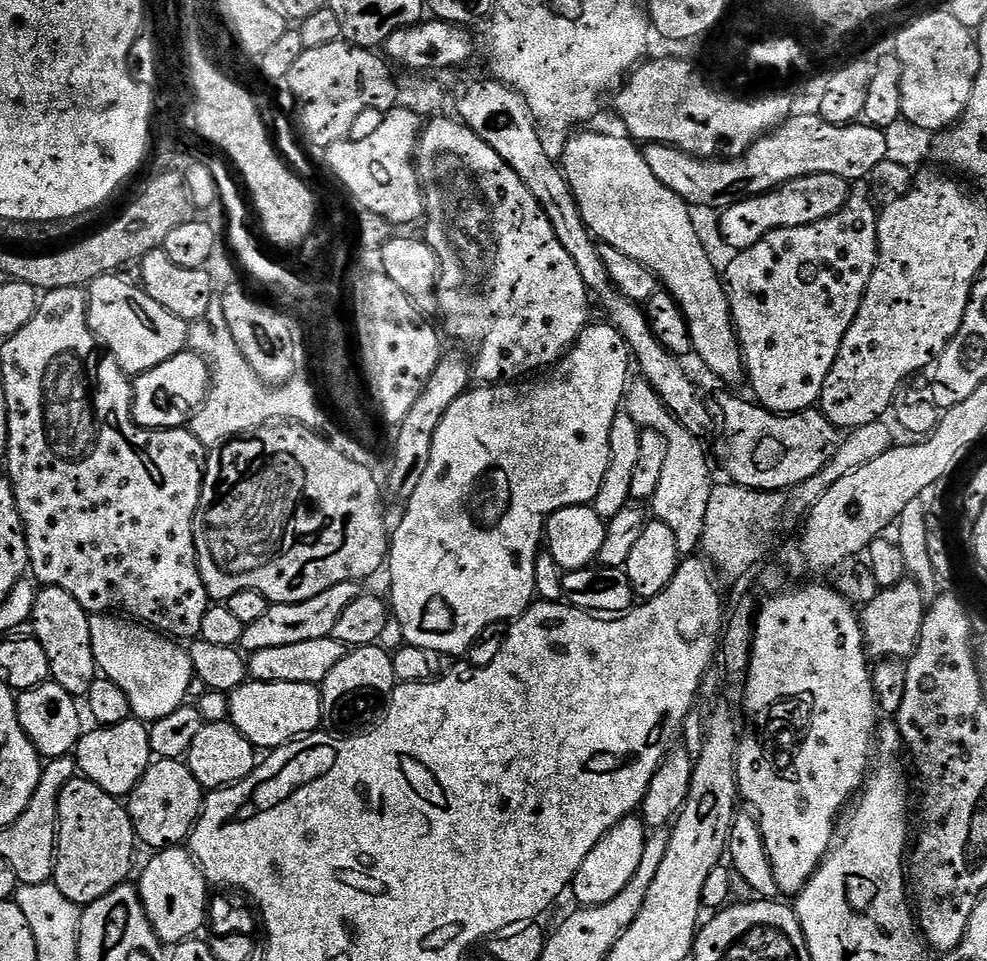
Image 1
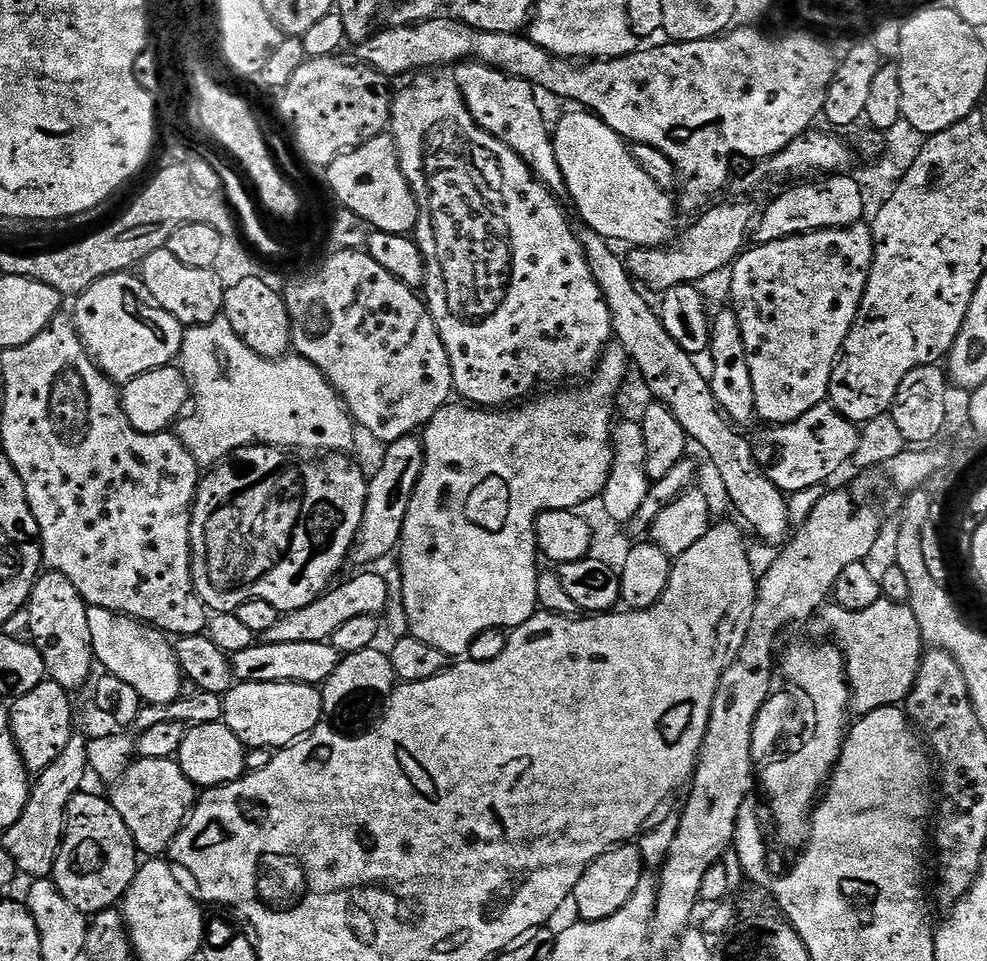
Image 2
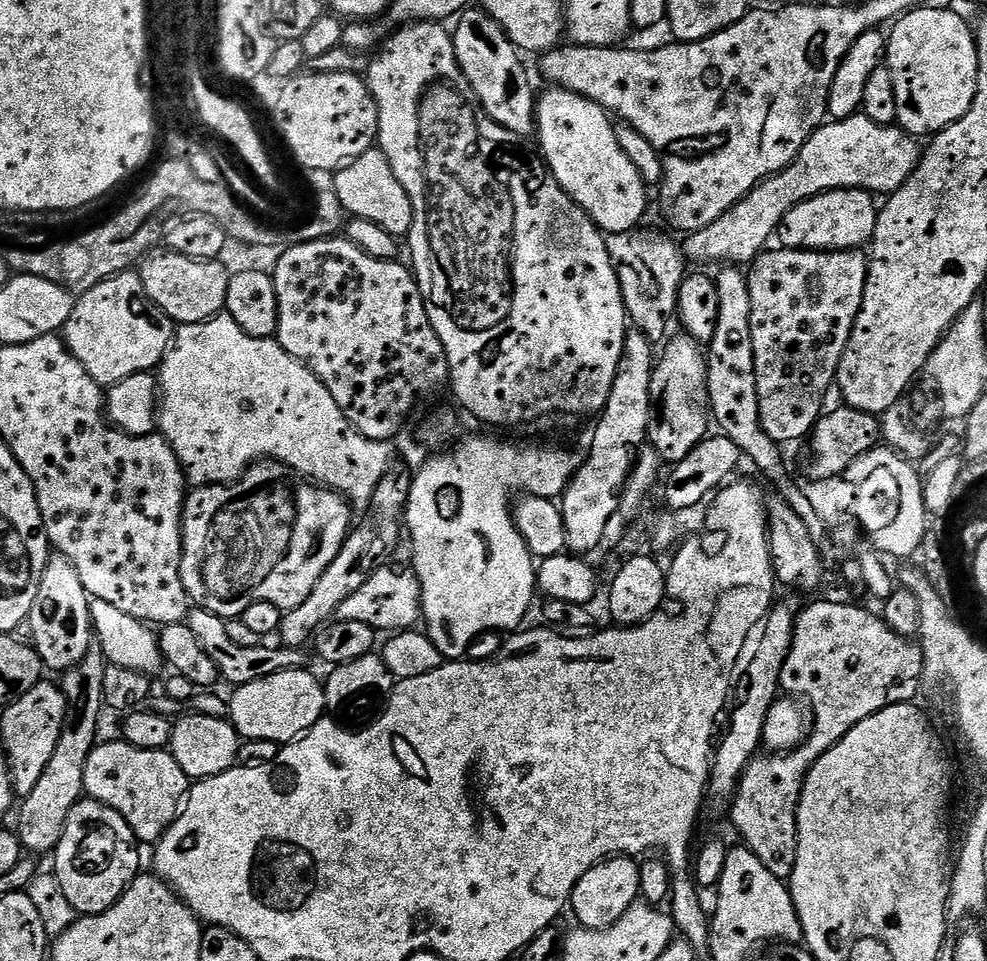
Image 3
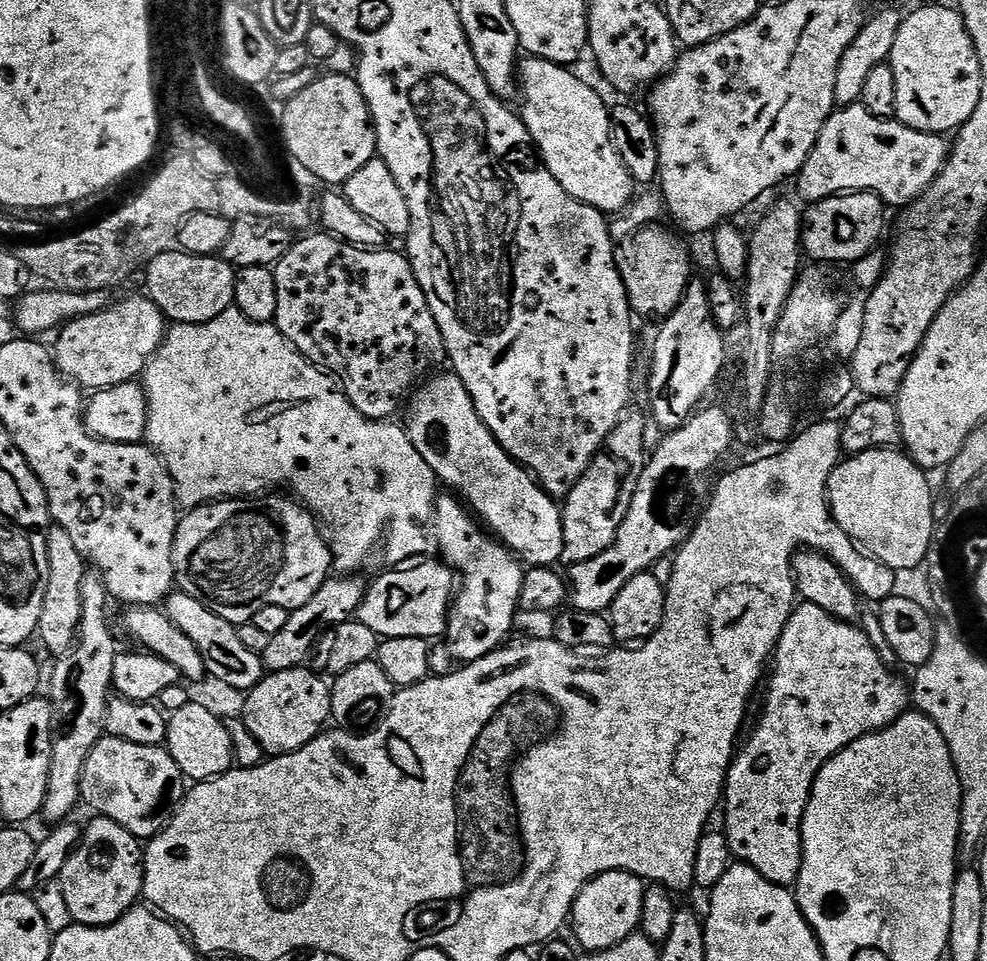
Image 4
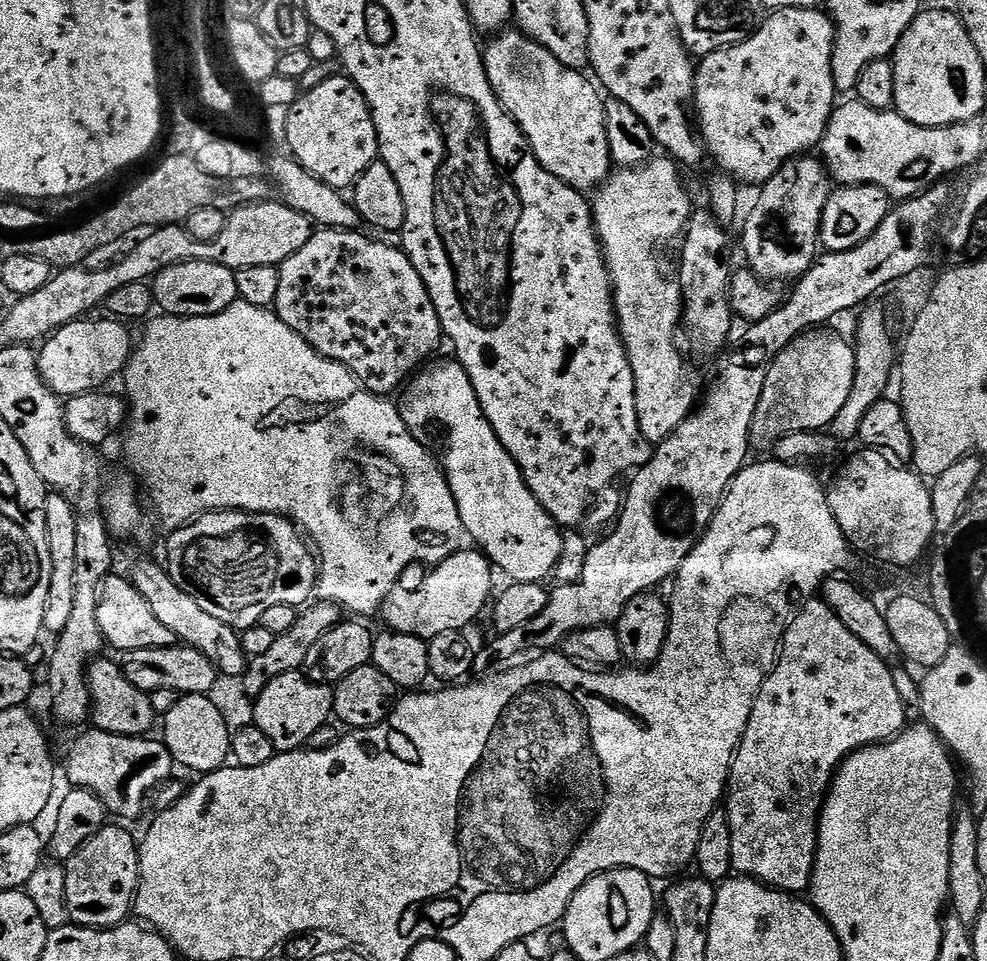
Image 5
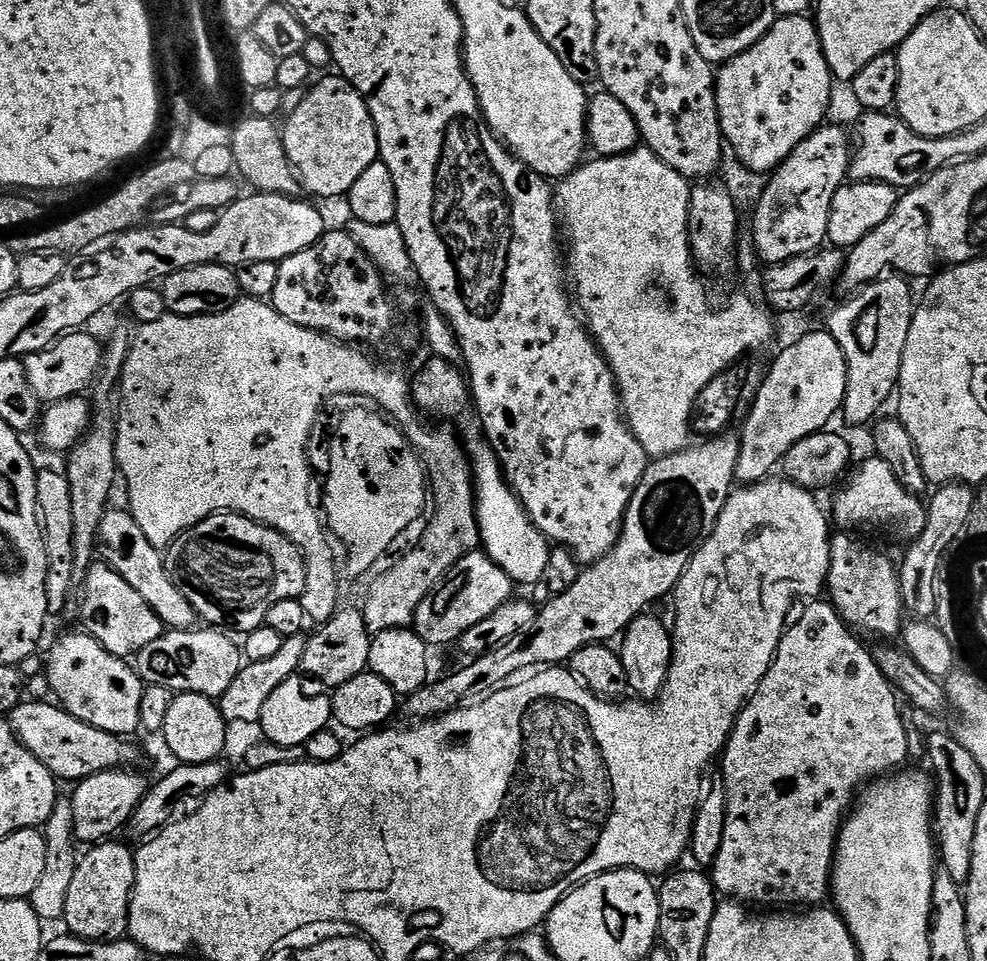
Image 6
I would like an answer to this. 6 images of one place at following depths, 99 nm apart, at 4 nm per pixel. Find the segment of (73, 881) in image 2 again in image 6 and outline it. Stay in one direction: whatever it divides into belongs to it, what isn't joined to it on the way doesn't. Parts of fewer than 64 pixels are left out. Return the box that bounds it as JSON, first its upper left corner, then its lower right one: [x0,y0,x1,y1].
[63,842,136,940]

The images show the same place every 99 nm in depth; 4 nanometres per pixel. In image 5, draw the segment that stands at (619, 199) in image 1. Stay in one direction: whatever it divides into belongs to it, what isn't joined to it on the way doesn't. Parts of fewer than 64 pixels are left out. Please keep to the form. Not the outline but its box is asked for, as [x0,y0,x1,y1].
[482,30,613,190]

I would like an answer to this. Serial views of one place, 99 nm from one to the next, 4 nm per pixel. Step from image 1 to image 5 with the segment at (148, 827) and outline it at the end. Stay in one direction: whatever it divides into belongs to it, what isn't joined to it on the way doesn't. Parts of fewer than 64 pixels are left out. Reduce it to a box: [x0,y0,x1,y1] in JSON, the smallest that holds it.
[62,731,174,820]

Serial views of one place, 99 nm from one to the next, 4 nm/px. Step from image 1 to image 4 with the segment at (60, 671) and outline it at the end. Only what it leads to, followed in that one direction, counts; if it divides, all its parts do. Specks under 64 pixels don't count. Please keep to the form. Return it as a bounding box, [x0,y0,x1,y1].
[38,526,86,654]

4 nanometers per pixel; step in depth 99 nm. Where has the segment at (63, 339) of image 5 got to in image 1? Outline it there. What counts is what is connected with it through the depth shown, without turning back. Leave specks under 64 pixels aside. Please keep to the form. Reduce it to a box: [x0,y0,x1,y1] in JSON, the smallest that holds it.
[87,274,190,378]

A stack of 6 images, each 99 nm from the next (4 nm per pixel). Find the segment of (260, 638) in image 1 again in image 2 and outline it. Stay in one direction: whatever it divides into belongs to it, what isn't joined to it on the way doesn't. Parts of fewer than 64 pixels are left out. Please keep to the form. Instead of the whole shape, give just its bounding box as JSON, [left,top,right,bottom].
[262,570,388,644]

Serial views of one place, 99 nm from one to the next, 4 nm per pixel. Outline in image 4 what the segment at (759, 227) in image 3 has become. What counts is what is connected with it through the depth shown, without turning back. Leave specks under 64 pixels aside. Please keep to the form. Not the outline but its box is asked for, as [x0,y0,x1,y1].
[794,103,949,210]

